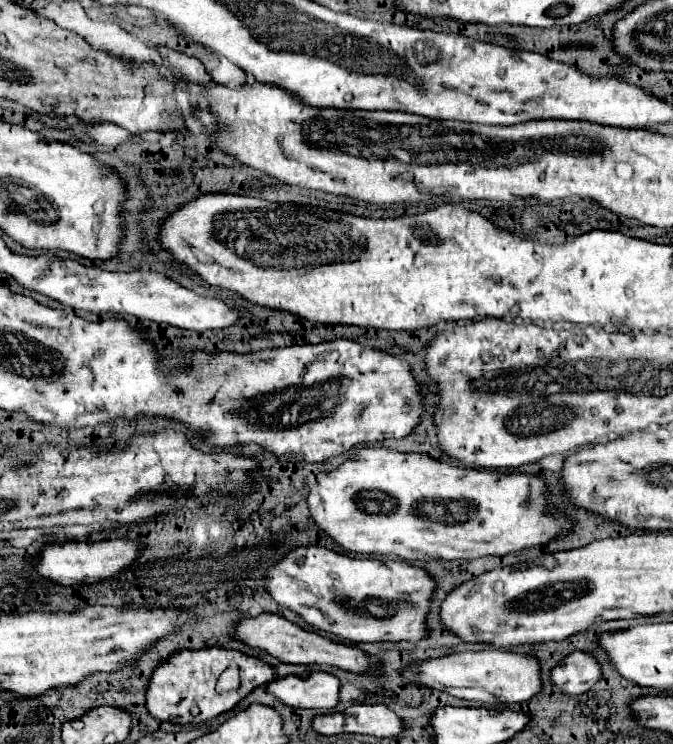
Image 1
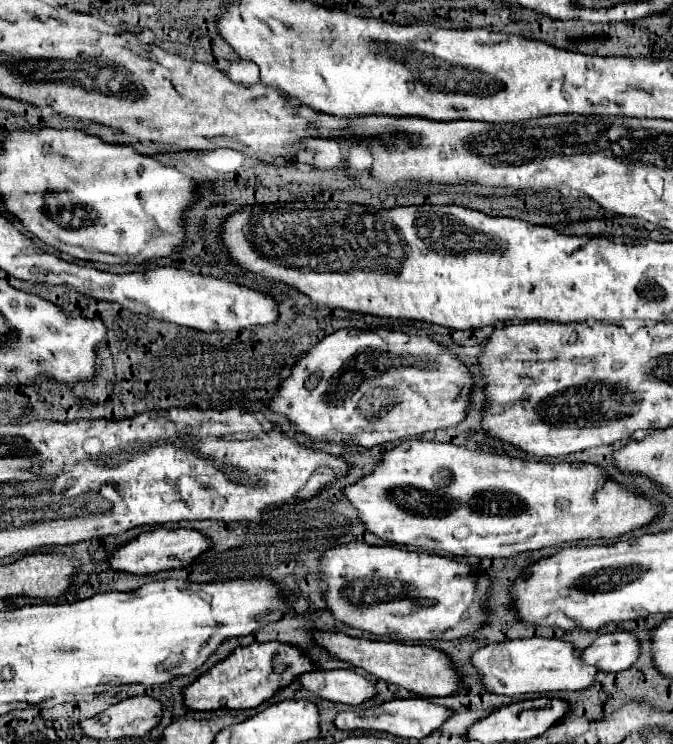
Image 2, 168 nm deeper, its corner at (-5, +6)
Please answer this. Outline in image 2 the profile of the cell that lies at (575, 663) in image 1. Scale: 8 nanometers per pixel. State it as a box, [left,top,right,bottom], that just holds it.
[581,632,639,674]

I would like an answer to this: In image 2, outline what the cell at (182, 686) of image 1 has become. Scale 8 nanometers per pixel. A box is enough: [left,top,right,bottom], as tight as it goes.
[183,642,313,710]

